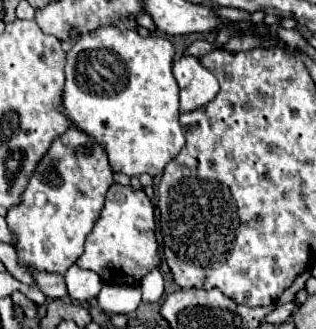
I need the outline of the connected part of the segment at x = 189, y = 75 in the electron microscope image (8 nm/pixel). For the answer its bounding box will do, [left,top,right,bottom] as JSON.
[173,55,219,113]

